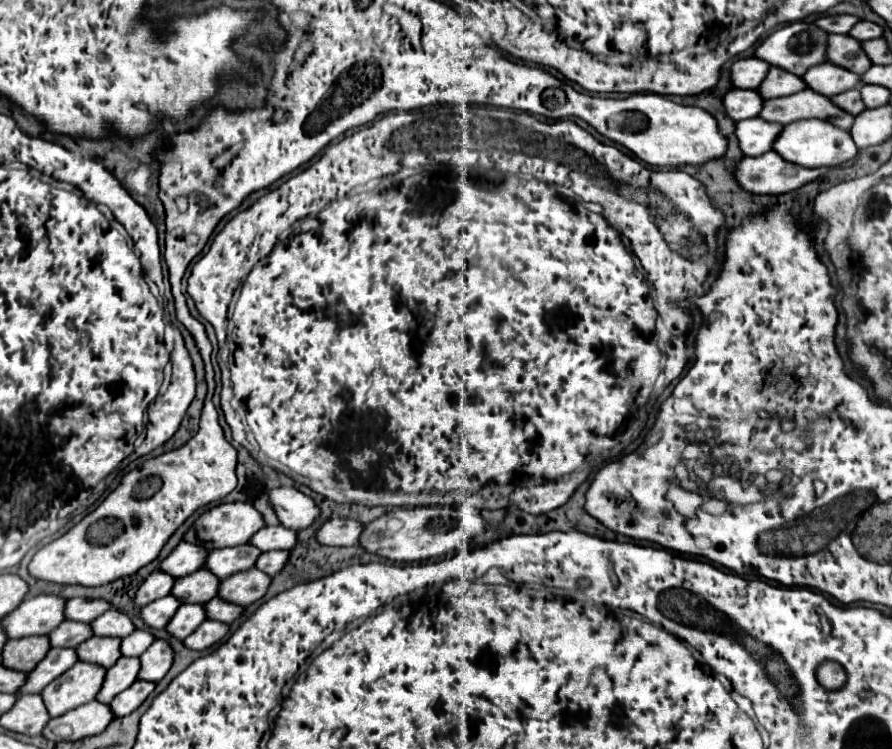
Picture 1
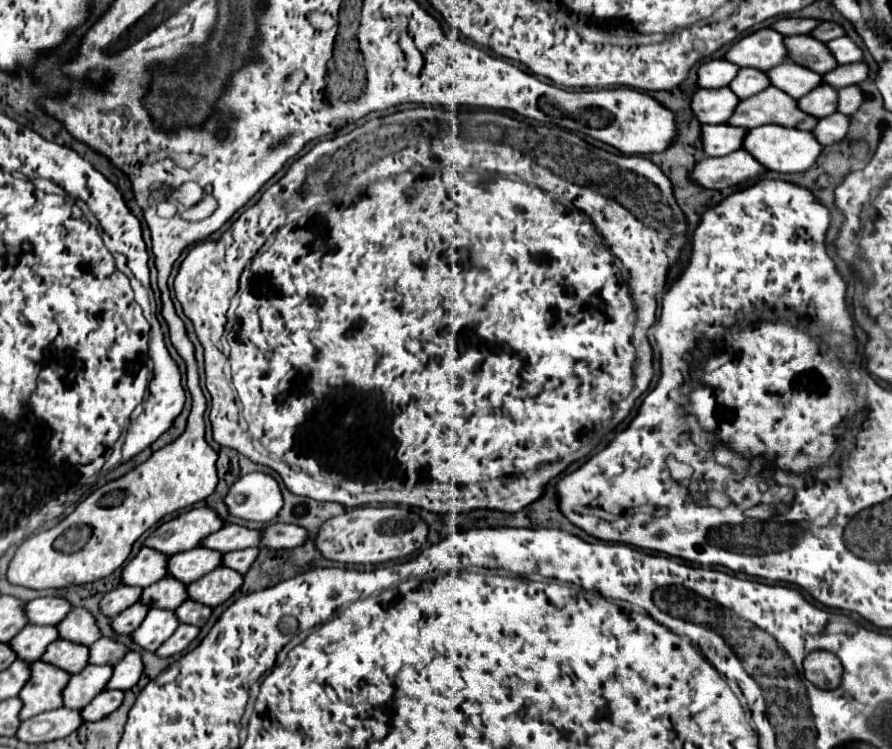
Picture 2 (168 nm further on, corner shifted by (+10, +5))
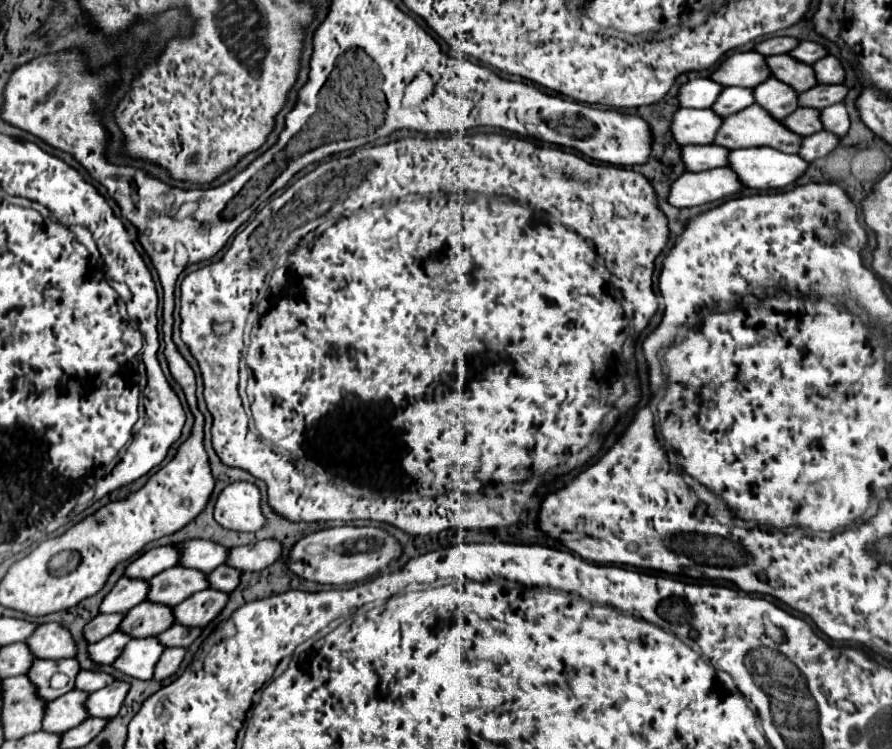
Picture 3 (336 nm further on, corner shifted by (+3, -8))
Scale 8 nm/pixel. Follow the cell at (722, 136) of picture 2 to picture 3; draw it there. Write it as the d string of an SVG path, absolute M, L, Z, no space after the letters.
M707 144L707 146L681 146L681 156L683 164L687 164L687 172L701 172L701 170L711 170L719 166L727 166L727 148L721 148L717 144Z

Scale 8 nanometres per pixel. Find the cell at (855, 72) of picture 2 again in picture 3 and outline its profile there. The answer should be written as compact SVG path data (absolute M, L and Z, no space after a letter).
M817 84L815 88L809 88L807 92L799 94L799 106L823 110L823 108L827 108L831 104L843 102L845 94L847 94L847 88L841 86L841 84L833 84L833 86Z

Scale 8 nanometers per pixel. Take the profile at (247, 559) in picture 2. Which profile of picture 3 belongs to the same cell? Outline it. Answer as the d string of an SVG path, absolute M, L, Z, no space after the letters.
M221 564L219 568L215 568L213 572L207 574L207 582L209 582L209 588L229 594L239 584L239 576L241 576L241 572L237 572L235 568L231 568L227 564Z

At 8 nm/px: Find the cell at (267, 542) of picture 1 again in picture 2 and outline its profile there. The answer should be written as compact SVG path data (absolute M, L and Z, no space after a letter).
M224 525L220 531L204 539L204 547L216 549L220 553L260 547L260 529L248 529L242 525Z

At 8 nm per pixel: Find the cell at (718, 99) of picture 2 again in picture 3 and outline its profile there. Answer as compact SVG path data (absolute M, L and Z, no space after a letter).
M679 108L675 120L671 120L671 136L677 144L711 144L715 132L721 126L721 118L713 110L693 110Z

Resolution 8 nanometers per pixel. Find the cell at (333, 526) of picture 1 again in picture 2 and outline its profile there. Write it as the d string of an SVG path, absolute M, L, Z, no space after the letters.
M274 523L264 529L262 547L270 549L292 549L298 545L304 545L308 541L308 531L304 527L286 525L286 523Z

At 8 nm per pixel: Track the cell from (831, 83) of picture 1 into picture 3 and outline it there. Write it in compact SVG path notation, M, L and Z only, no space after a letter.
M767 78L763 84L753 88L755 104L767 110L775 120L787 118L793 110L797 110L797 92L787 84Z

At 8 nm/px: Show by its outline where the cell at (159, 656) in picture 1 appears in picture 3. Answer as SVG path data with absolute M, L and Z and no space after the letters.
M115 680L113 684L101 688L99 692L89 694L85 700L85 710L91 718L113 718L119 712L127 692L129 684Z

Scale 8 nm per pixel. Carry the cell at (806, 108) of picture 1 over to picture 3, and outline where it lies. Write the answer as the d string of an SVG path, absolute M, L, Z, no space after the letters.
M751 104L749 108L735 112L727 118L723 118L723 128L719 128L719 132L715 134L713 144L719 144L727 150L735 150L735 148L761 148L761 146L769 146L769 148L779 148L779 152L787 152L787 154L797 154L799 152L799 144L801 144L801 136L795 136L793 132L789 132L779 120L767 116L767 112L757 106Z

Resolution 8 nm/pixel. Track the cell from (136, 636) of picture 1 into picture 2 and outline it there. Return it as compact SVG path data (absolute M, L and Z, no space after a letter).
M102 637L96 643L92 643L90 647L90 659L88 663L96 663L96 665L116 665L130 649L114 639Z

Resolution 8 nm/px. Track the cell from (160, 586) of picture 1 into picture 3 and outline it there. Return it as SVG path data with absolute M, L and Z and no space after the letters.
M99 614L91 622L85 624L83 638L89 644L97 642L97 640L103 640L105 636L109 636L109 634L113 634L117 630L121 620L123 620L123 616L119 616L119 614Z

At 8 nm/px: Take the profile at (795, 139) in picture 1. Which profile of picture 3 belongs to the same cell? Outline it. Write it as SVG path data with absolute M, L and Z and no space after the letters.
M773 148L731 150L727 158L727 166L751 190L785 188L807 170L807 162L797 154L783 154Z

